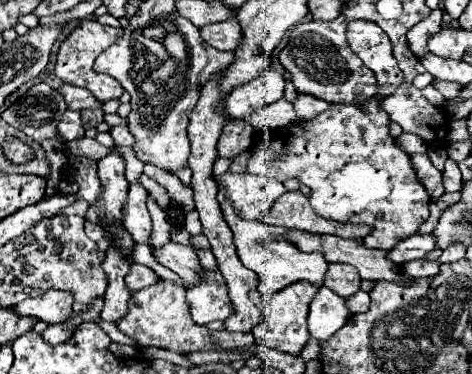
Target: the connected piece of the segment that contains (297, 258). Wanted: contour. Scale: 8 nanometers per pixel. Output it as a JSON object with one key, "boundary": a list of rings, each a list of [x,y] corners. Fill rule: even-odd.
{"boundary":[[[222,188],[218,190],[218,200],[220,200],[222,212],[224,212],[224,220],[234,234],[238,258],[246,268],[256,272],[258,282],[260,282],[258,290],[262,296],[272,296],[274,292],[278,292],[278,290],[282,290],[294,282],[300,282],[300,280],[306,280],[306,282],[314,284],[316,288],[322,286],[324,274],[328,270],[328,262],[324,260],[322,254],[318,254],[318,252],[304,254],[298,248],[290,246],[290,242],[276,240],[278,234],[284,234],[282,228],[272,228],[272,226],[266,226],[264,222],[246,222],[244,218],[238,218],[234,214],[234,210],[230,210],[230,202],[226,202],[226,192]]]}

